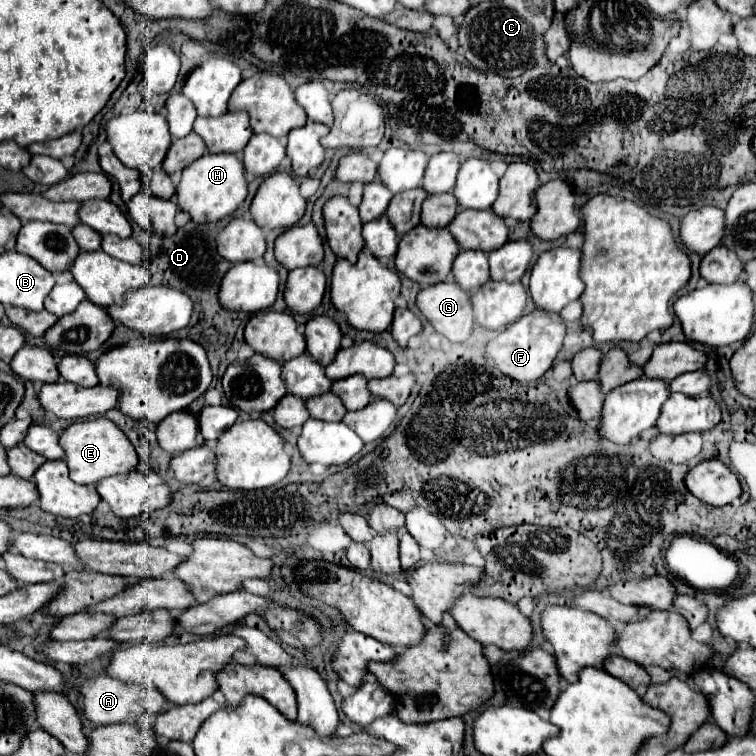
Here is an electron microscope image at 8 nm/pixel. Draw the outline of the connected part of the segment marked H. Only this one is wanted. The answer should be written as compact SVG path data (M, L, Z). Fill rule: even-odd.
M203 154L183 170L175 196L179 208L187 212L197 224L217 222L225 216L231 216L247 196L243 162L235 154Z

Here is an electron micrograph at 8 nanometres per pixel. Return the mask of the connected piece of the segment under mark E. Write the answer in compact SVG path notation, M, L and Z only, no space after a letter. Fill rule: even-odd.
M95 418L85 422L71 424L59 438L65 450L65 462L69 466L69 478L83 486L95 486L101 478L125 474L135 470L137 466L137 452L127 436L107 418Z

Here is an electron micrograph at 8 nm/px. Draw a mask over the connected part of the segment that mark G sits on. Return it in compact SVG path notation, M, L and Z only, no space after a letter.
M439 282L417 294L417 308L435 332L451 342L465 342L473 330L471 296L455 282Z

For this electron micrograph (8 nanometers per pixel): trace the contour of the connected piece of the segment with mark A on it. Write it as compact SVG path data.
M101 674L97 678L91 678L81 688L83 694L83 712L85 716L95 724L119 724L119 722L131 722L135 724L141 716L157 716L159 712L165 712L171 702L163 700L161 692L155 692L155 688L145 690L139 688L139 684L123 684L123 680L115 680L107 674Z

